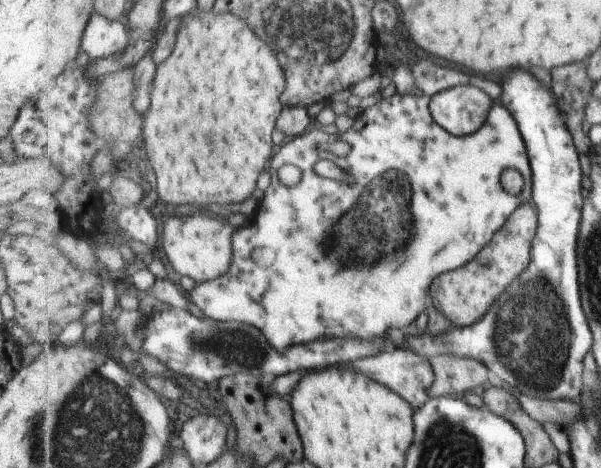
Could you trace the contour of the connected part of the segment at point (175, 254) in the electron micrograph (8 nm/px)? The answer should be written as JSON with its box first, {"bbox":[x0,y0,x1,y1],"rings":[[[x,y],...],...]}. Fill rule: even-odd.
{"bbox":[162,212,235,284],"rings":[[[203,212],[187,216],[179,226],[177,216],[171,214],[164,220],[162,229],[162,244],[168,257],[166,262],[182,276],[189,276],[196,284],[222,277],[229,273],[233,264],[235,231],[227,221],[219,222]]]}

